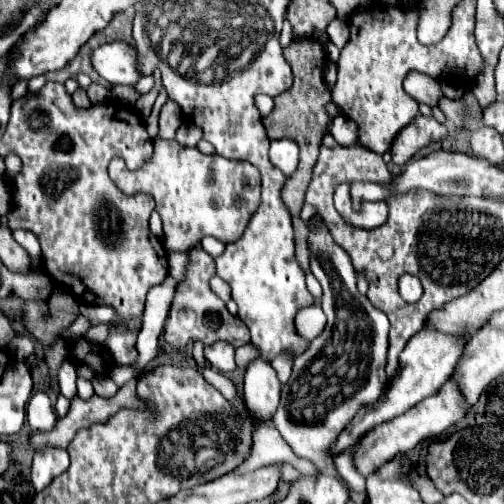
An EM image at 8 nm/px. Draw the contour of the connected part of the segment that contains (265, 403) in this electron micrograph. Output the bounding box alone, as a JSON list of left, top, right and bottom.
[244,359,280,423]

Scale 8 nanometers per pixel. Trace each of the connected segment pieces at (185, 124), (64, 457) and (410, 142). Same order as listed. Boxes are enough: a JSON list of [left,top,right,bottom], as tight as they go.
[[176,121,202,147],[30,447,70,489],[390,115,448,165]]

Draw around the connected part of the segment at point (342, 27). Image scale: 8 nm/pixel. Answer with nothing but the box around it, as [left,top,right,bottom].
[326,17,348,49]

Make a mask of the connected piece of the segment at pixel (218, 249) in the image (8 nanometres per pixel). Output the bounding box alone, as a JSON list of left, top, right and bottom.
[200,237,225,257]

